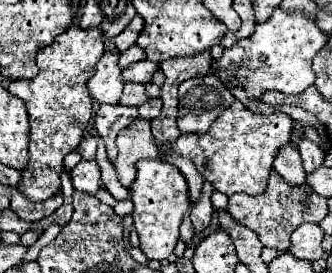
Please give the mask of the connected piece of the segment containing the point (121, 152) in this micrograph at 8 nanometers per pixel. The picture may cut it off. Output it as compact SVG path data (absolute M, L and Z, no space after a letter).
M136 117L130 127L118 133L118 157L116 157L116 173L124 187L130 187L136 177L134 163L140 159L154 159L158 157L158 149L154 137L150 133L150 121Z

